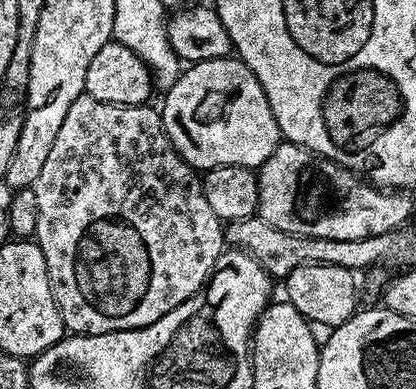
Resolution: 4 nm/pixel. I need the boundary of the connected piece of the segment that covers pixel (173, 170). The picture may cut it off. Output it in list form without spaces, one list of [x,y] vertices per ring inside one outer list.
[[[85,94],[80,98],[76,98],[72,102],[67,116],[64,117],[64,122],[61,123],[59,132],[56,133],[56,142],[52,142],[52,150],[48,150],[48,159],[45,160],[43,168],[40,169],[40,178],[36,178],[36,182],[32,187],[36,194],[36,230],[34,231],[34,236],[36,237],[36,243],[38,243],[40,250],[44,254],[44,262],[48,262],[48,278],[52,286],[52,294],[56,298],[56,306],[60,310],[62,321],[66,323],[67,333],[79,336],[95,336],[96,334],[108,334],[109,332],[123,332],[133,328],[146,328],[152,322],[164,318],[164,314],[168,314],[173,308],[180,306],[188,298],[195,296],[197,292],[201,292],[206,281],[210,278],[210,273],[214,271],[218,259],[222,257],[224,251],[224,221],[216,214],[212,214],[212,206],[208,206],[208,198],[204,198],[202,176],[199,175],[191,164],[186,163],[184,157],[170,145],[170,139],[162,131],[161,115],[155,109],[153,112],[150,106],[141,104],[109,104],[108,102],[100,102],[96,98]]]

